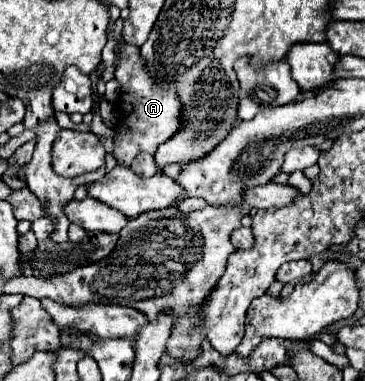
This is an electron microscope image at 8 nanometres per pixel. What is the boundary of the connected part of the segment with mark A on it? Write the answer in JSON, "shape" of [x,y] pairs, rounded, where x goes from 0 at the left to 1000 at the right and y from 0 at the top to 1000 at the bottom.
{"shape":[[[318,115],[312,142],[323,147],[318,210],[329,220],[329,268],[345,268],[340,315],[323,331],[323,357],[312,367],[312,415],[329,430],[362,430],[378,399],[422,404],[438,378],[449,378],[482,341],[499,331],[499,268],[488,262],[482,231],[438,231],[416,220],[411,189],[400,178],[395,152],[384,147],[384,126],[362,115]]]}

